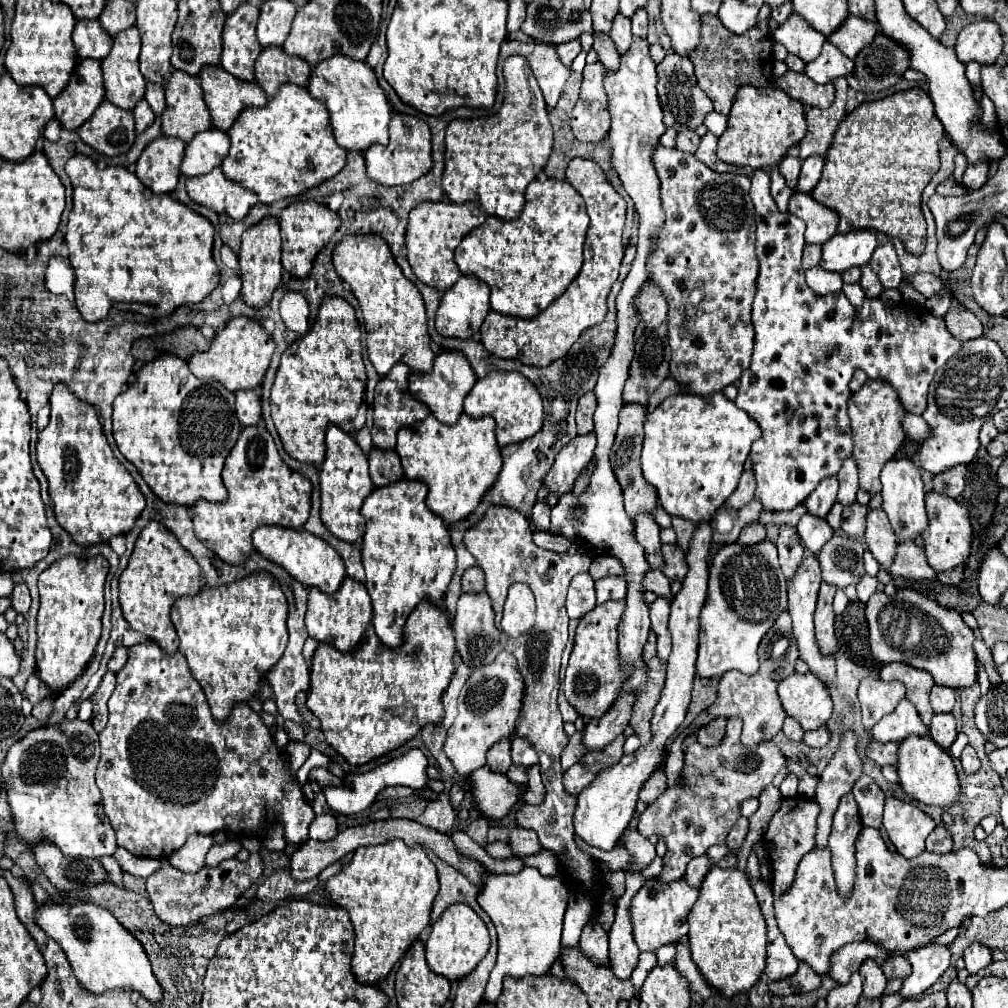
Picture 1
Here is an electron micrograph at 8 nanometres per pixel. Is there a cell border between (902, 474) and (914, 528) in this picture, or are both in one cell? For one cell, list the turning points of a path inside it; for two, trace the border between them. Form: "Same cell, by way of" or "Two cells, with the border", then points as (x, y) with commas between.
Same cell, by way of (917, 500)

